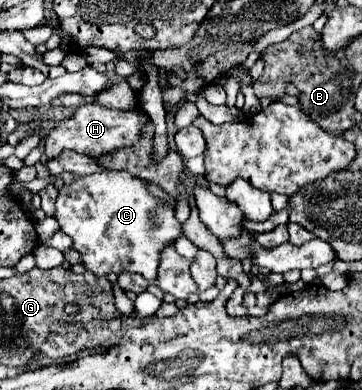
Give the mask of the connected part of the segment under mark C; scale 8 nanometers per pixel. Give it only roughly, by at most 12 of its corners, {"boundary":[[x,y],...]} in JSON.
{"boundary":[[125,170],[59,188],[55,218],[95,276],[155,280],[183,236]]}

